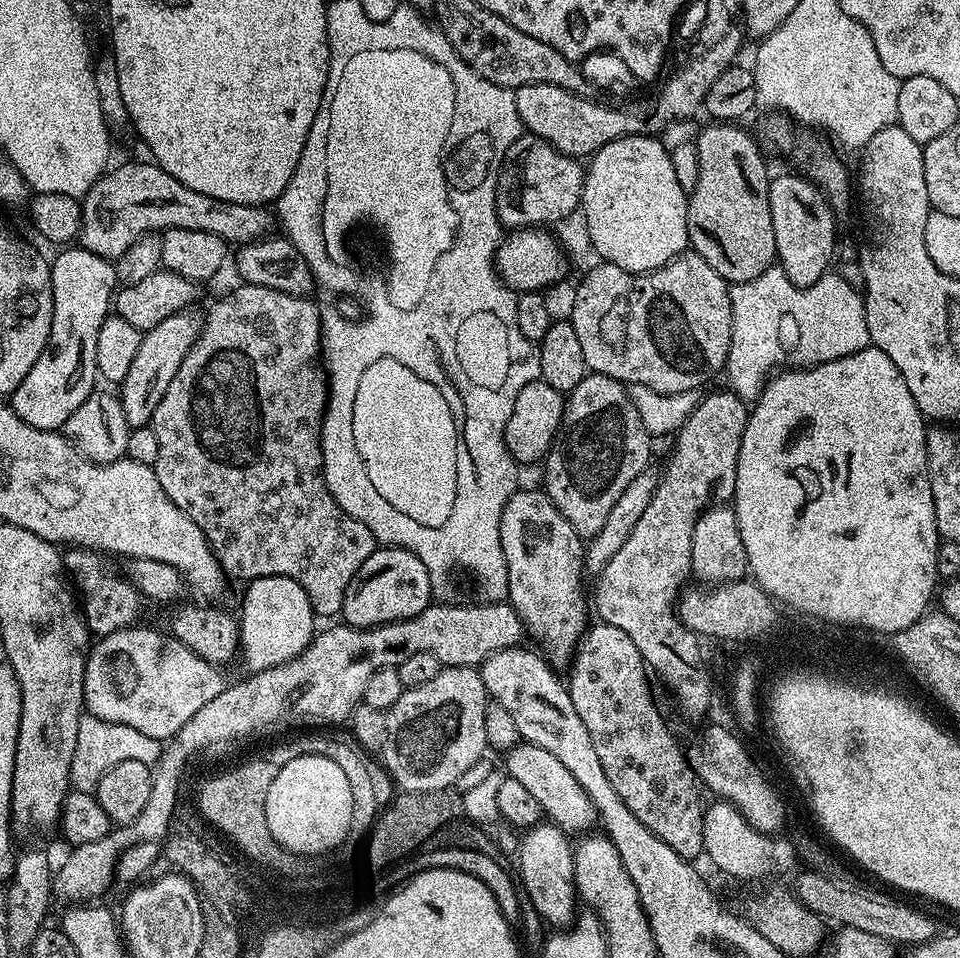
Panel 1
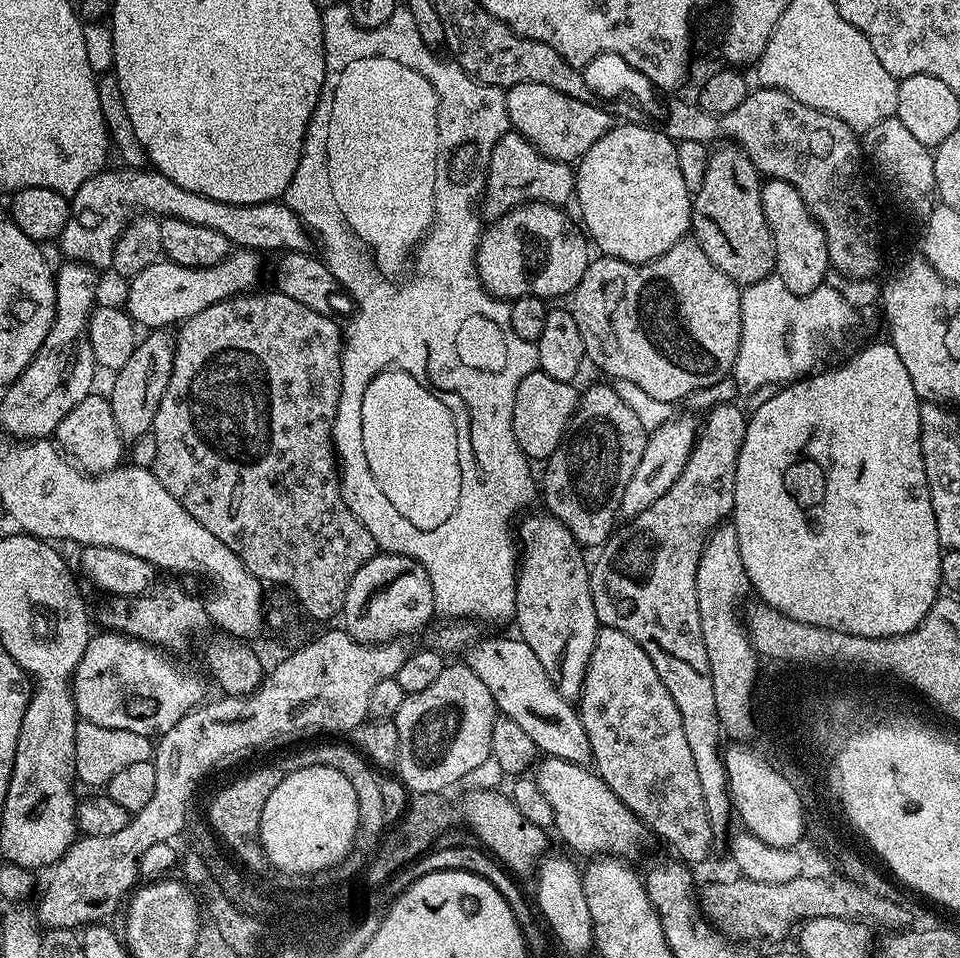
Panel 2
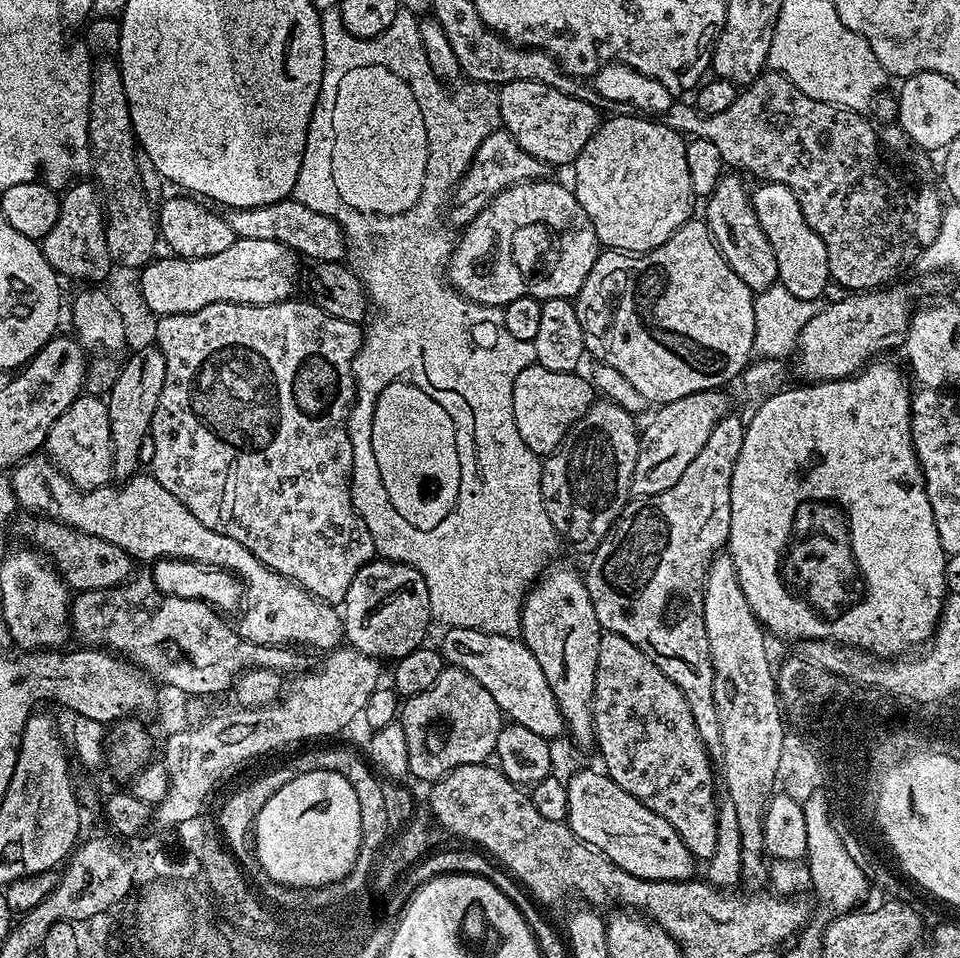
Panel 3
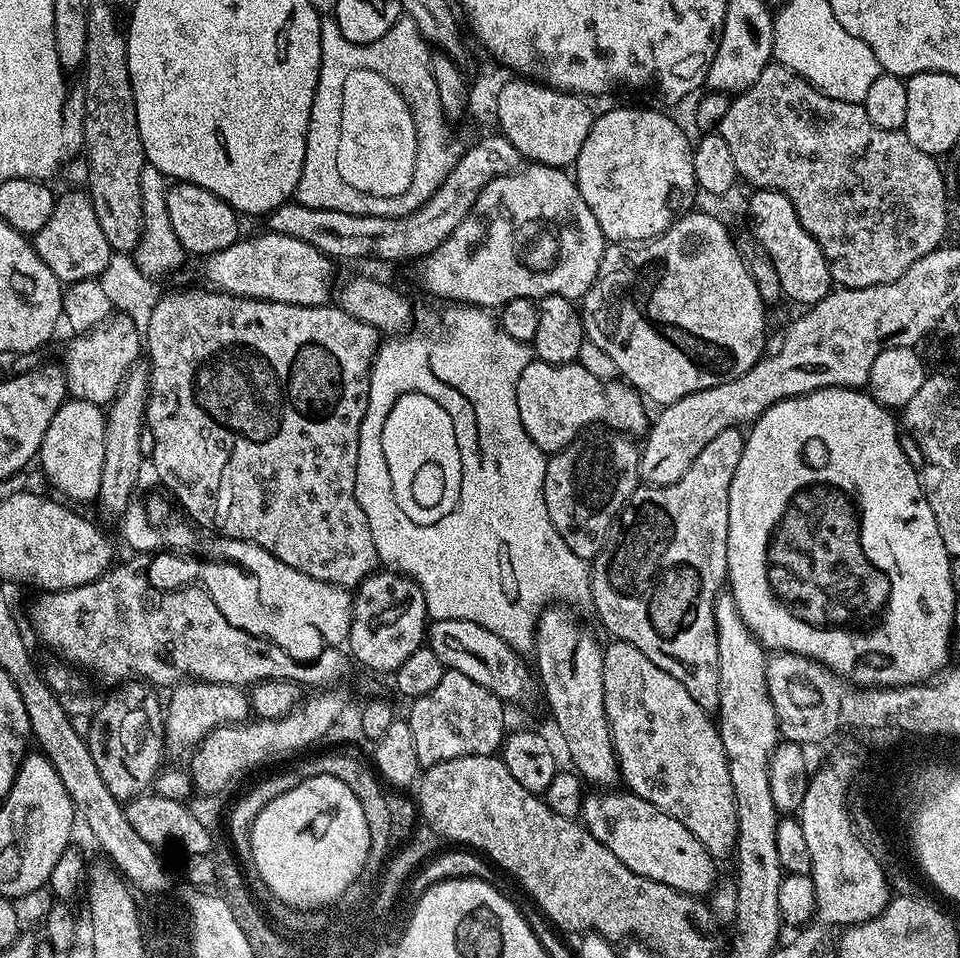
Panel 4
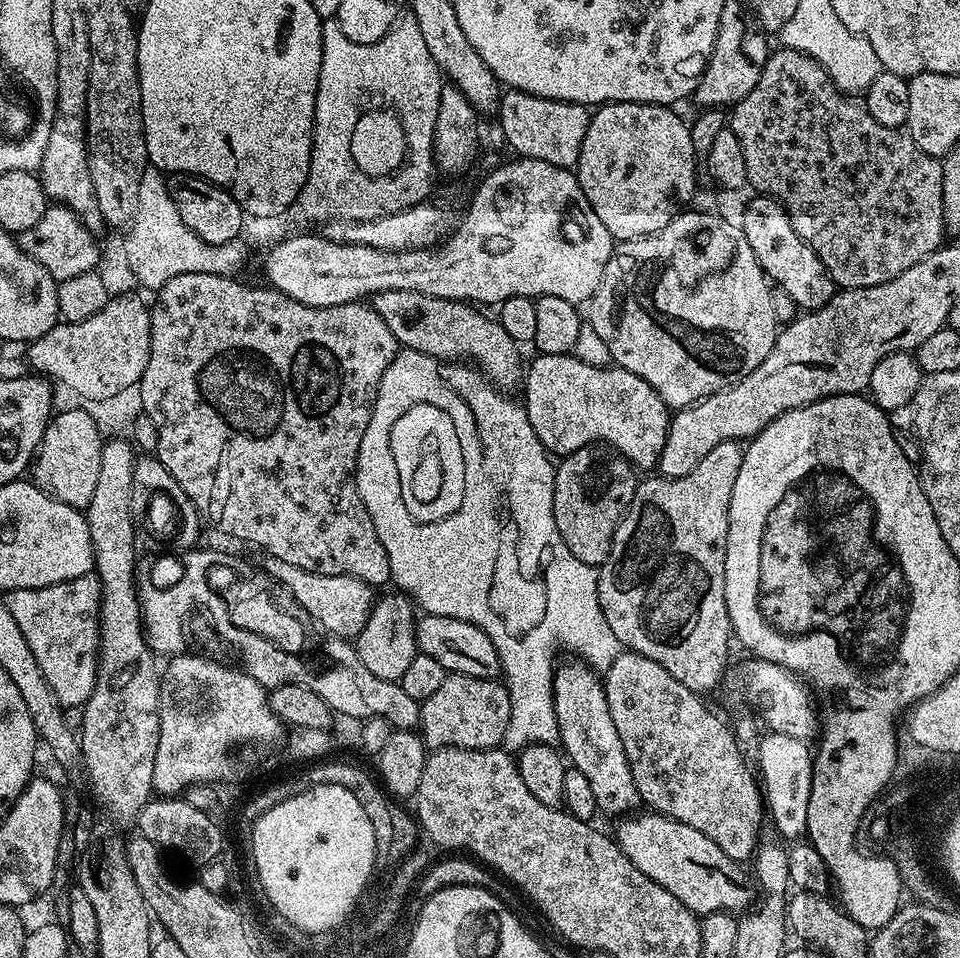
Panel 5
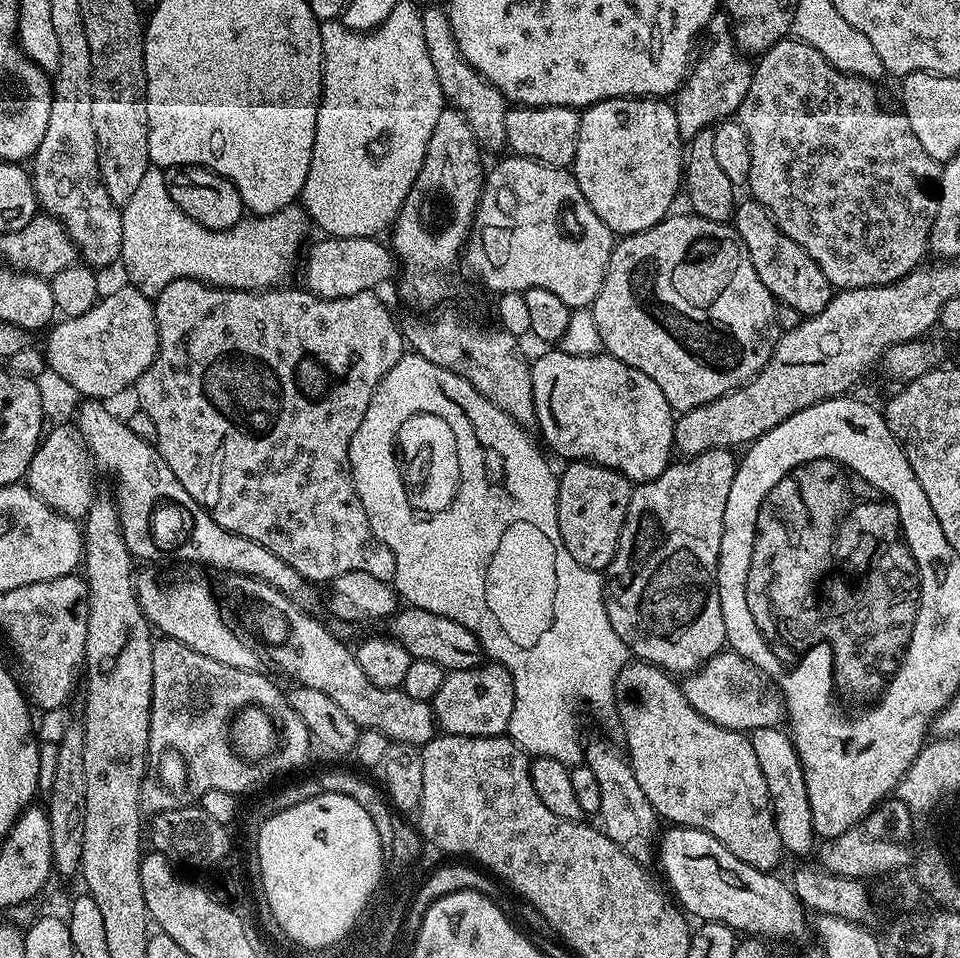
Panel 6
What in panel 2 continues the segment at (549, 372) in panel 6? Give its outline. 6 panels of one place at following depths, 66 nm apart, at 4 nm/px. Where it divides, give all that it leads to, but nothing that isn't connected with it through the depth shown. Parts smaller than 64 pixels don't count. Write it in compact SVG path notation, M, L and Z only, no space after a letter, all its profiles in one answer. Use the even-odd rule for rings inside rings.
M539 370L526 374L522 382L518 382L518 390L514 394L514 438L518 438L518 446L528 456L529 461L547 461L565 432L568 422L578 407L578 388L575 383L550 378L550 374Z

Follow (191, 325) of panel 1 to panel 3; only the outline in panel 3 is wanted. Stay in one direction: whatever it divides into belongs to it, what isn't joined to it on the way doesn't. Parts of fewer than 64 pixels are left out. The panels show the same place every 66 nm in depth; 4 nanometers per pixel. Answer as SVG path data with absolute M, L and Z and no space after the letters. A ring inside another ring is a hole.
M151 346L138 349L129 356L124 365L119 365L106 392L112 439L112 474L120 482L131 480L141 471L142 465L138 458L140 444L142 438L146 438L152 431L154 410L158 410L158 398L166 378L166 360L162 358L159 348Z

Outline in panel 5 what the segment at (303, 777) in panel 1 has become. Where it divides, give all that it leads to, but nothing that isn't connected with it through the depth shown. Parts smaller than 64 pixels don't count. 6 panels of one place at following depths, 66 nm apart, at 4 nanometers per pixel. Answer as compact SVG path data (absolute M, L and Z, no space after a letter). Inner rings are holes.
M313 784L302 794L286 798L260 815L254 830L253 854L254 859L260 860L260 876L262 883L268 884L268 896L276 900L276 908L284 916L292 916L300 928L328 928L328 924L336 924L348 912L356 892L366 892L368 879L376 868L378 849L374 826L370 826L362 802L350 790L342 790L342 786Z

